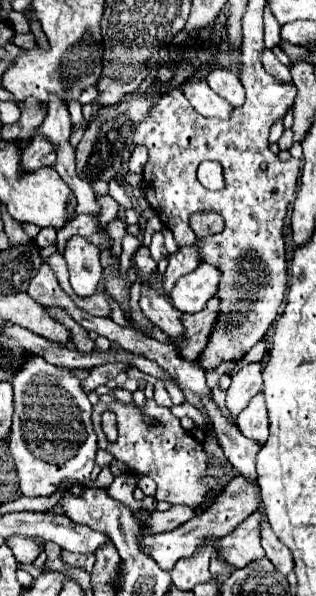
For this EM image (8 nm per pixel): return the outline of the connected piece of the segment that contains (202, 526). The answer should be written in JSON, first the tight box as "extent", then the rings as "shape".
{"extent":[141,474,261,572],"shape":[[[237,474],[237,476],[233,476],[233,478],[229,480],[229,484],[225,486],[223,494],[217,498],[217,502],[215,502],[209,510],[205,510],[203,514],[193,516],[189,522],[181,524],[179,528],[175,528],[175,530],[171,530],[171,532],[145,536],[145,538],[141,540],[141,548],[143,548],[143,552],[149,554],[163,570],[171,572],[171,568],[175,566],[175,562],[177,562],[179,558],[191,556],[205,538],[209,540],[209,544],[213,544],[213,540],[227,536],[235,526],[239,526],[247,516],[251,516],[259,506],[261,506],[261,490],[259,490],[257,482],[251,482],[251,480],[245,478],[243,474]]]}

